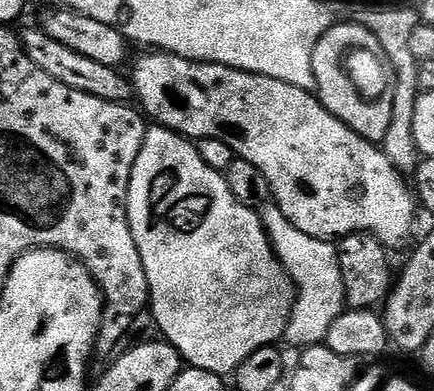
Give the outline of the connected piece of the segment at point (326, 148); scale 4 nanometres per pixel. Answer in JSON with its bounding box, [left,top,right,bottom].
[129,50,417,250]

